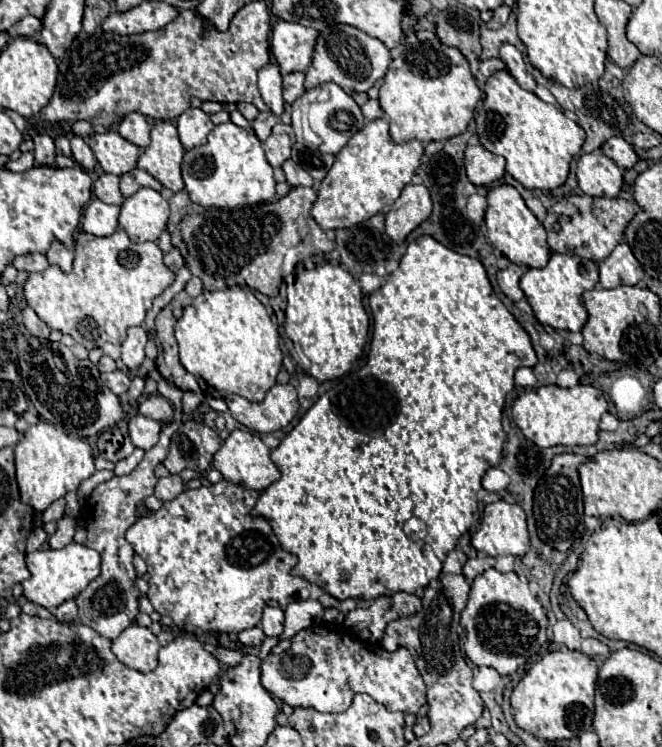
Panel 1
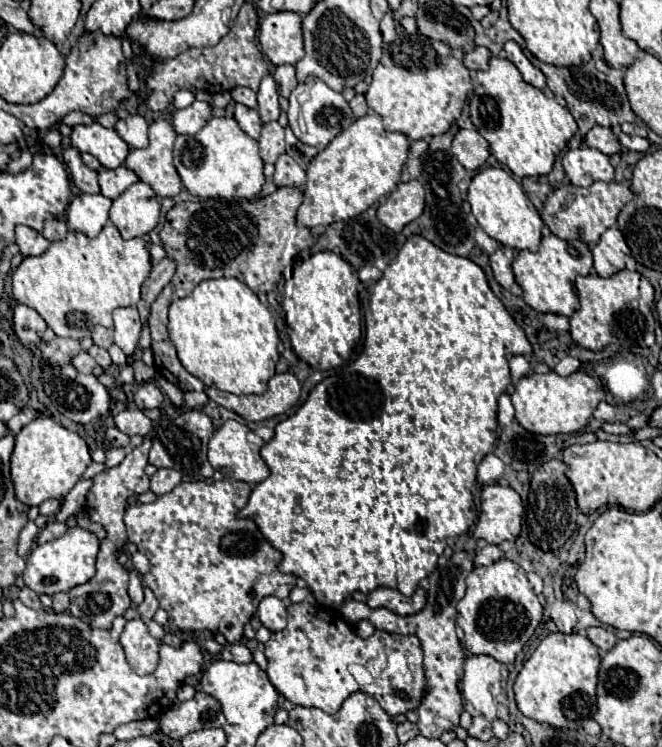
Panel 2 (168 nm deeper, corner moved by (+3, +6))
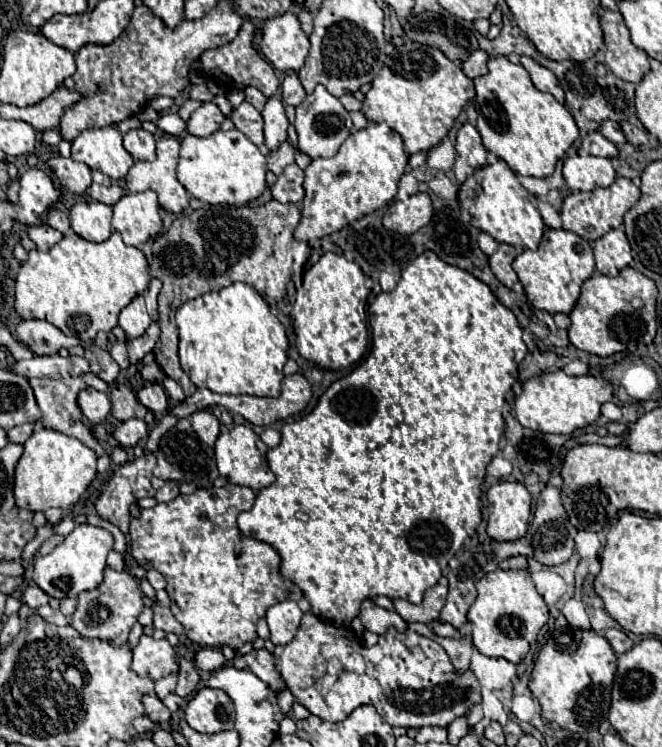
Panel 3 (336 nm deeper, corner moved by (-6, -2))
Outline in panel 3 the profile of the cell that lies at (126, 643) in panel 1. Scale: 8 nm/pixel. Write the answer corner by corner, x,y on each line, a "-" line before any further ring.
141,636
139,644
133,648
133,664
131,668
153,682
179,672
179,662
175,660
175,650
167,640
155,640
151,636

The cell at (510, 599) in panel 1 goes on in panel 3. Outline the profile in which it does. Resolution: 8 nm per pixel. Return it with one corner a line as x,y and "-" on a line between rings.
501,570
487,574
477,582
477,598
467,614
475,648
485,656
505,658
519,664
529,652
541,626
549,620
549,608
535,590
527,570

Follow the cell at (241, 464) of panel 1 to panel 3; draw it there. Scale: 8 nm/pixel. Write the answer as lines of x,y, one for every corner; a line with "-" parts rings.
235,426
229,432
221,432
217,442
215,442
215,460
217,460
217,468
219,474
223,478
227,478
231,484
239,484
239,486
247,486
253,492
259,492
261,488
273,484
275,476
267,466
267,446
261,442
261,438
247,426

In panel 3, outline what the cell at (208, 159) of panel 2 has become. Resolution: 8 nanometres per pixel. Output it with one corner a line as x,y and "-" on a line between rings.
217,130
207,138
187,134
181,140
177,180
185,186
189,194
199,198
201,202
245,206
247,202
259,198
267,188
265,172
267,172
267,158
239,130
227,130
227,132

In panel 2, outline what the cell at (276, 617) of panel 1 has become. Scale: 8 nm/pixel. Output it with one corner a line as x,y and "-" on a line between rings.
266,596
258,606
258,618
262,626
272,632
286,628
286,604
276,596

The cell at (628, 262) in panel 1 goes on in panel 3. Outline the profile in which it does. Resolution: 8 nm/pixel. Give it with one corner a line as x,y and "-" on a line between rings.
613,228
605,236
597,238
593,242
593,254
597,270
607,276
617,276
617,272
633,260
627,236
619,228

